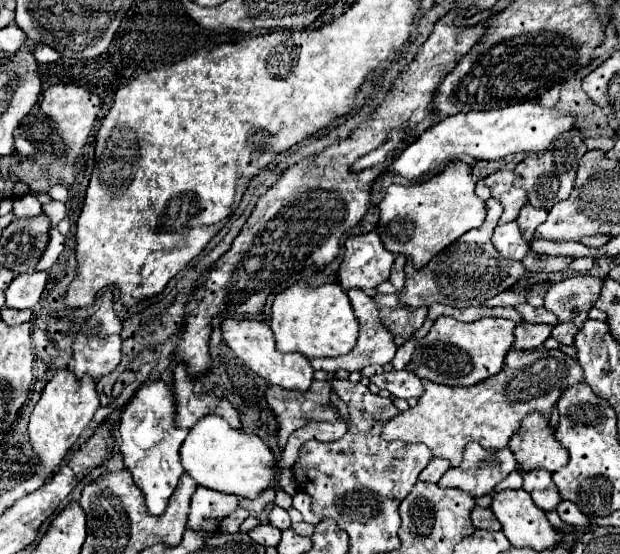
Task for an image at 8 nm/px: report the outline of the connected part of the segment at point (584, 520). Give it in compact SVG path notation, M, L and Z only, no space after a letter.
M562 501L558 507L556 507L560 519L564 523L570 523L570 525L578 525L578 527L588 527L590 519L586 515L580 513L580 509L576 505L572 505L570 501Z

